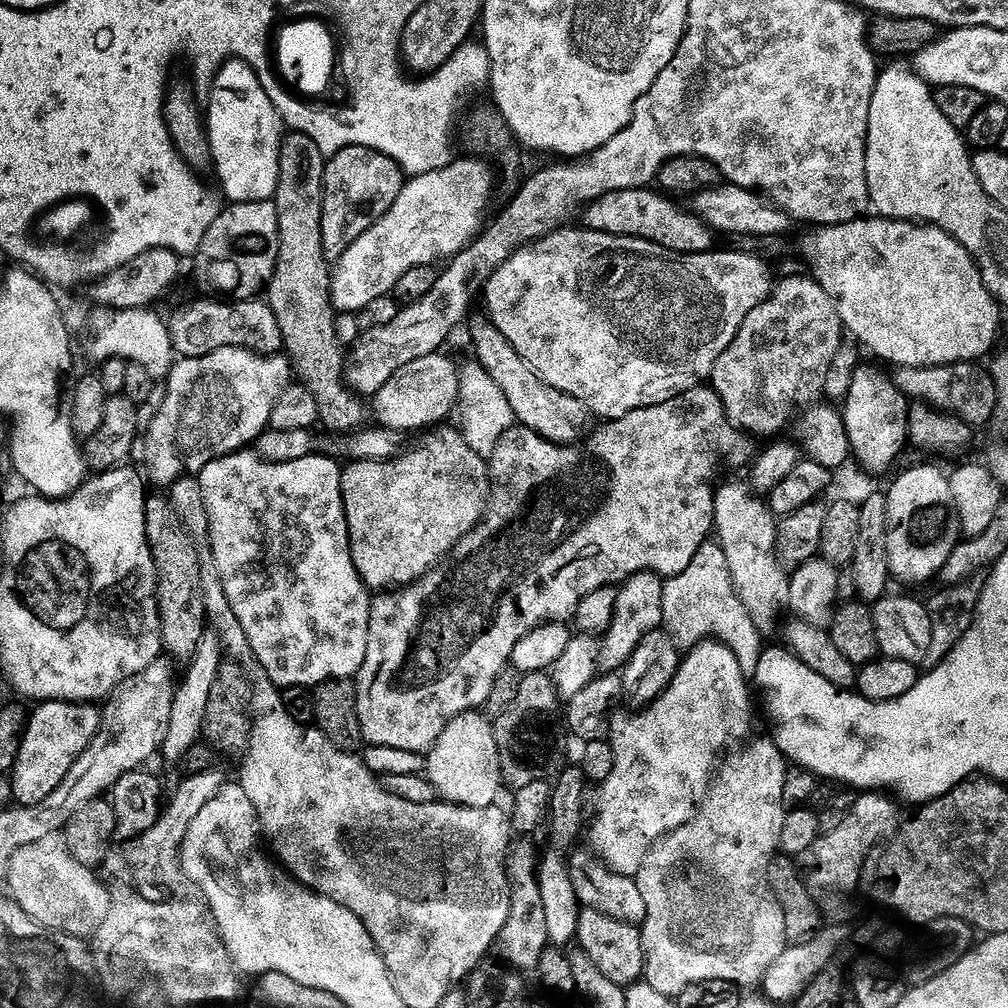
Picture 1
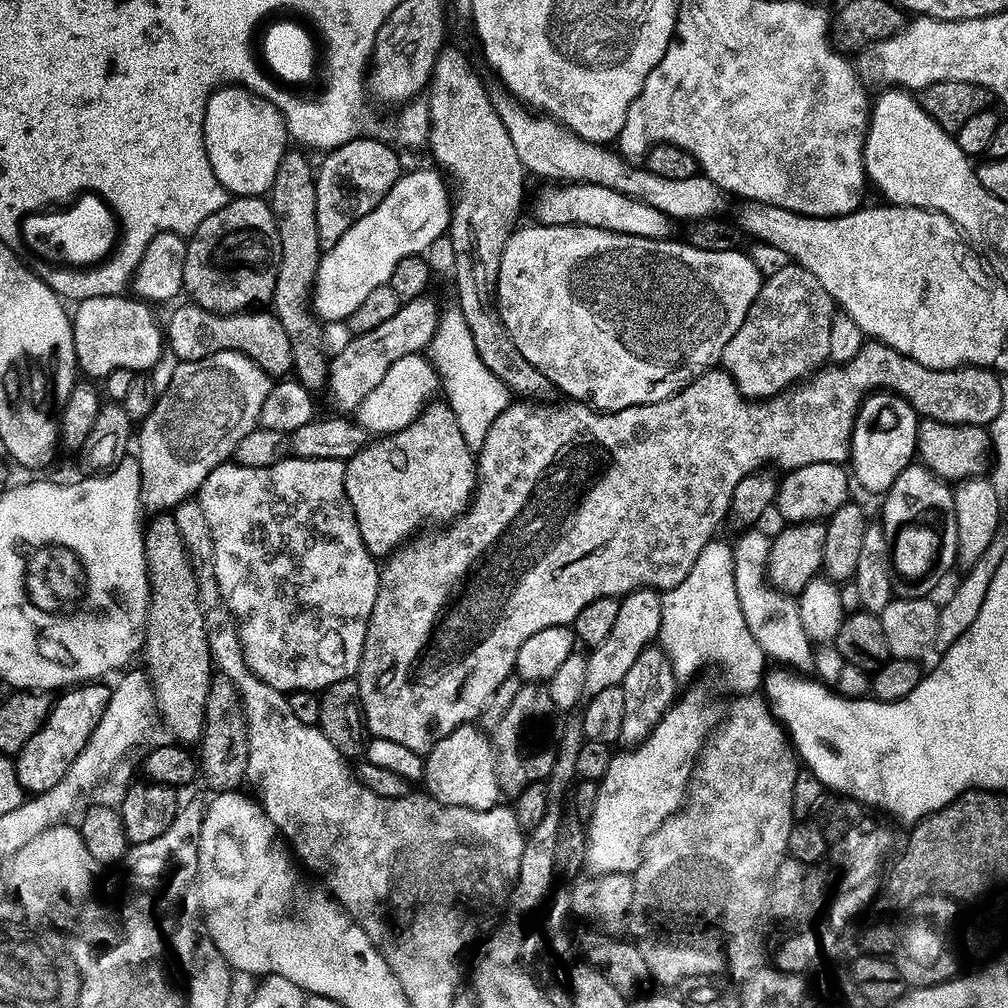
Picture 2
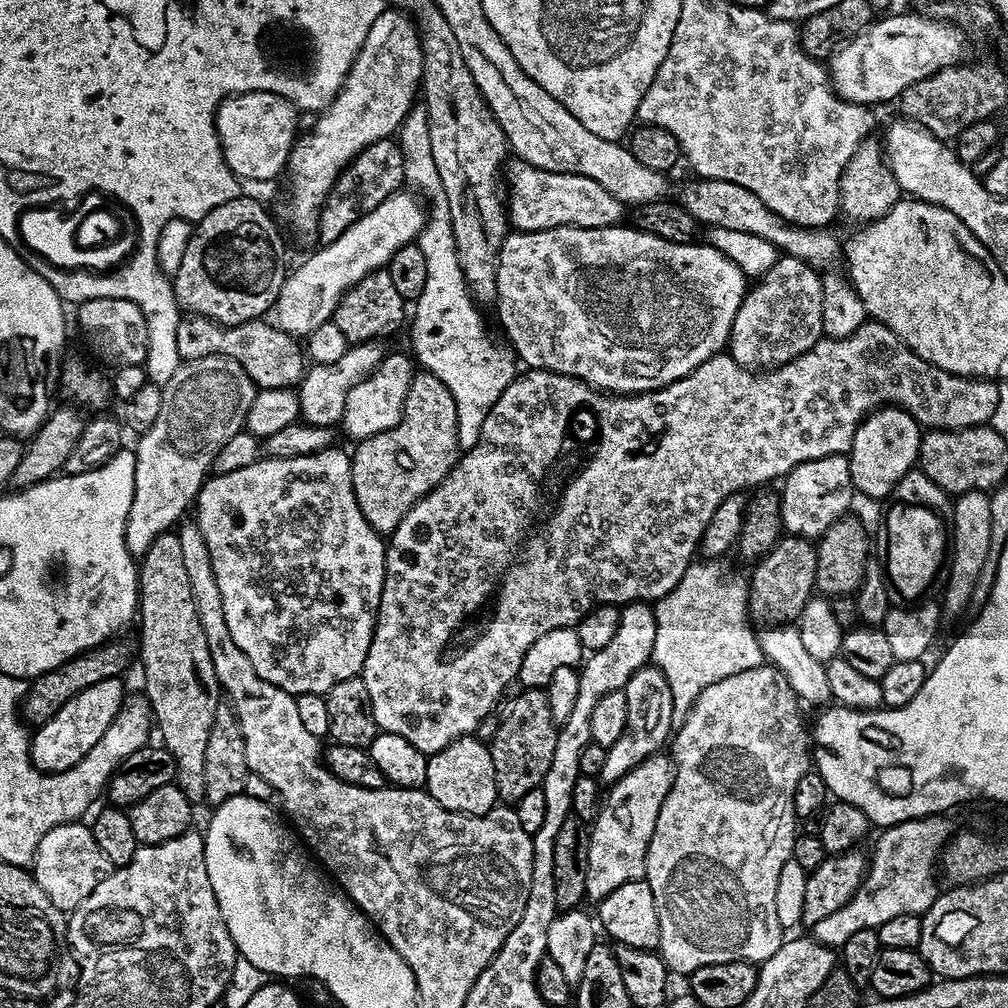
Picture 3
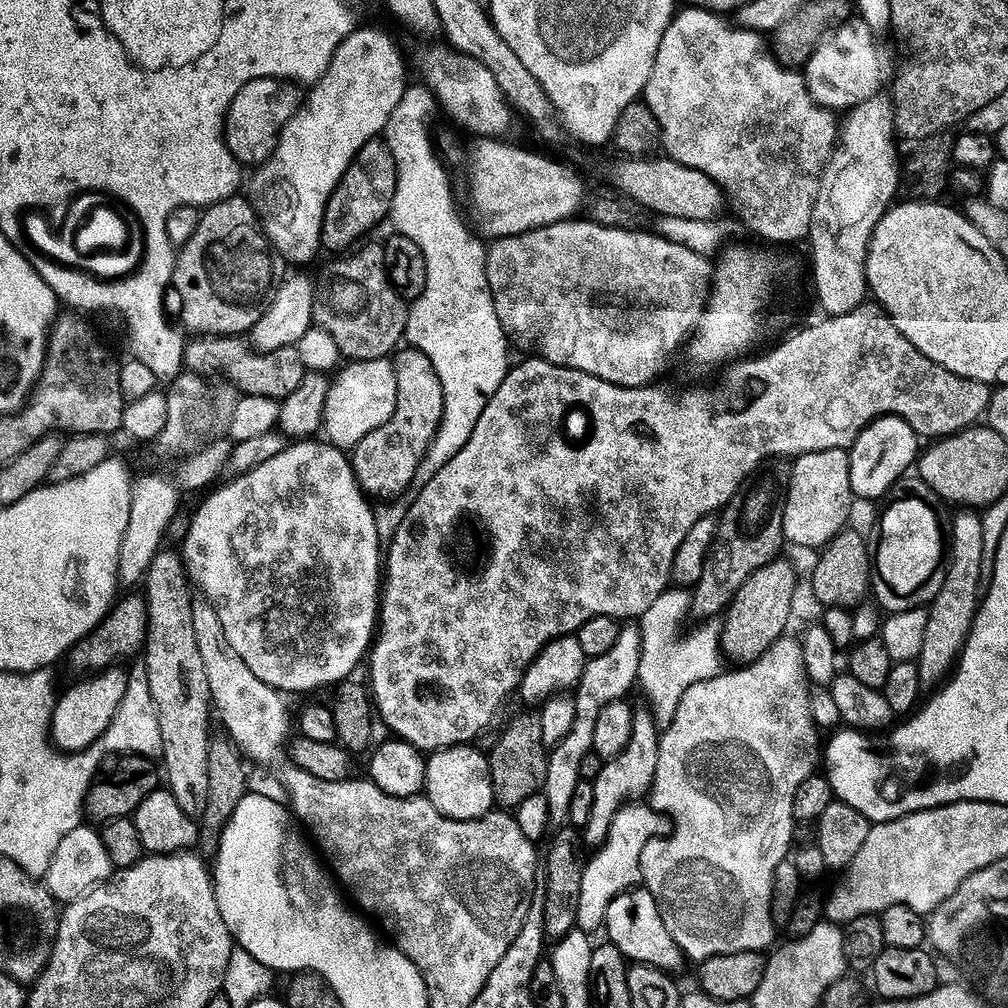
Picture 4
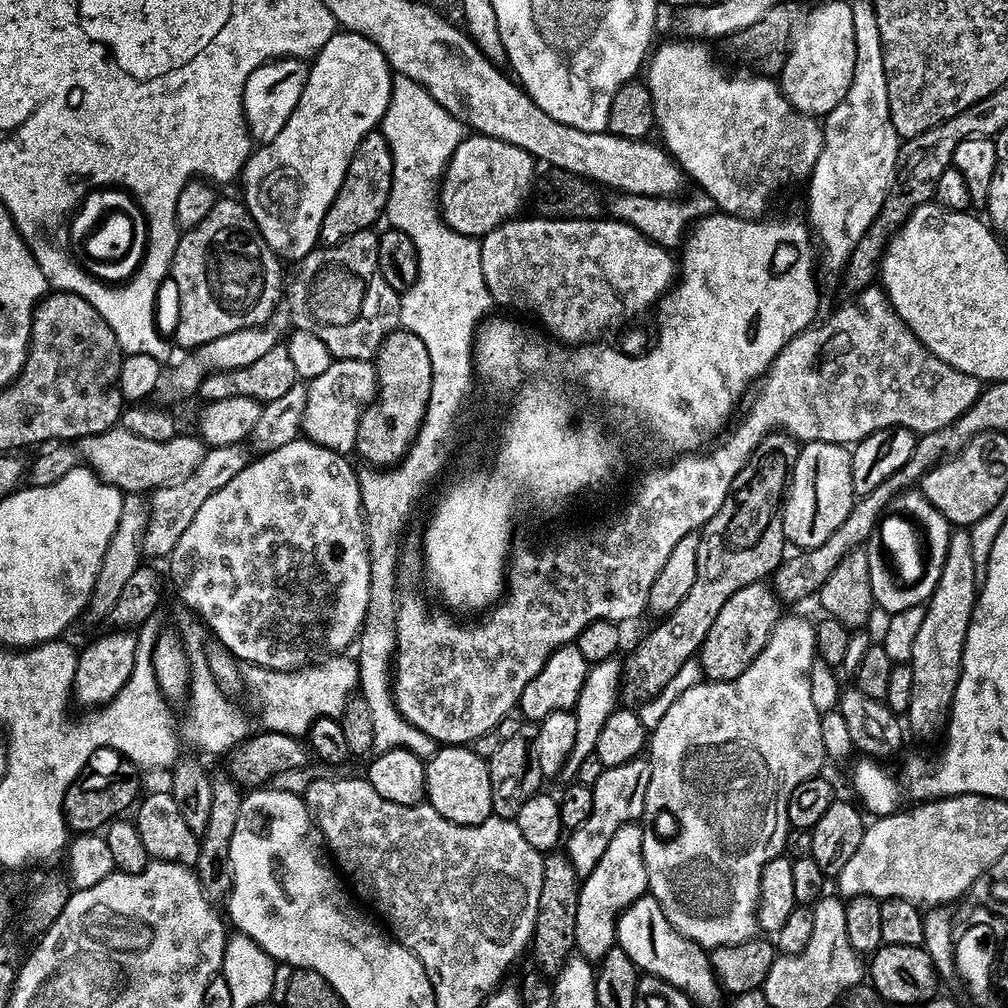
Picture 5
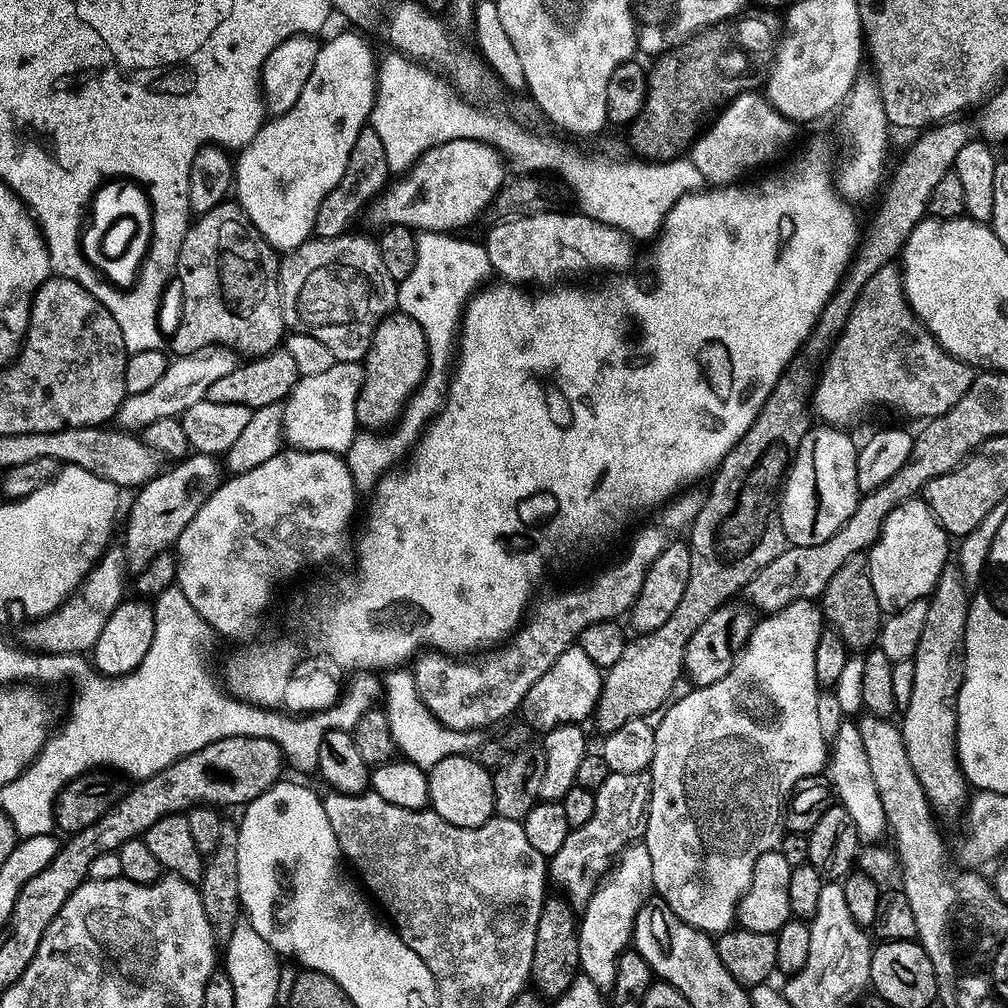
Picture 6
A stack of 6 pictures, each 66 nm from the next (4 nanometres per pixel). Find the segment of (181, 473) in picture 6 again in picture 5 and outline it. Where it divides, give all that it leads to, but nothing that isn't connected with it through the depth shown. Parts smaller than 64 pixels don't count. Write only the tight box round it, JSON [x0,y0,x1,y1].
[140,442,250,557]

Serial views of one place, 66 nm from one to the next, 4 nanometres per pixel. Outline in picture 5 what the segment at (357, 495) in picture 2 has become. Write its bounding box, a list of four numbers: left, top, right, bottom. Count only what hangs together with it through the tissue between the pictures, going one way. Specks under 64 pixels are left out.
[354,327,432,466]

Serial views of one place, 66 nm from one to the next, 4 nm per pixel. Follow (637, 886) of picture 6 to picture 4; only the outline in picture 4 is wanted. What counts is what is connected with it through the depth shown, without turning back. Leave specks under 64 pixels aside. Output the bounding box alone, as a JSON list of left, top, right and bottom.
[576,802,657,930]

